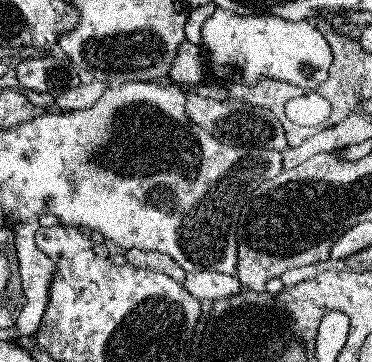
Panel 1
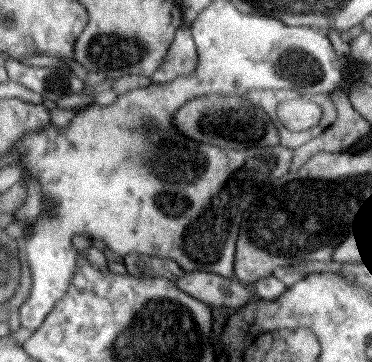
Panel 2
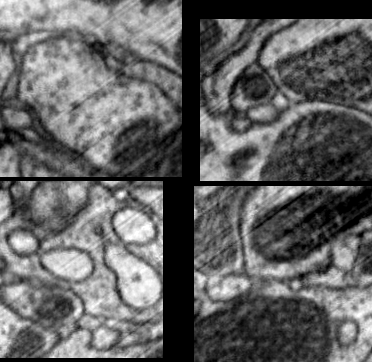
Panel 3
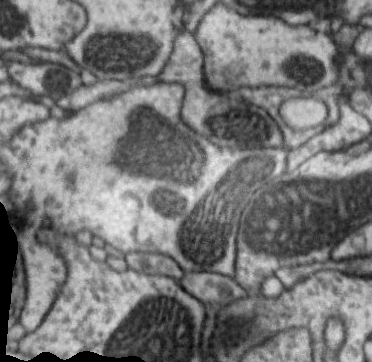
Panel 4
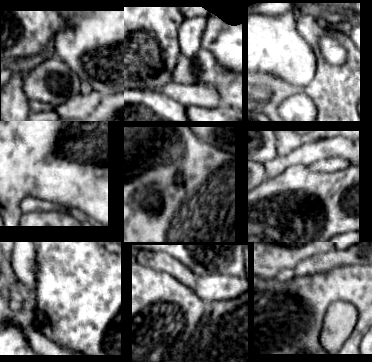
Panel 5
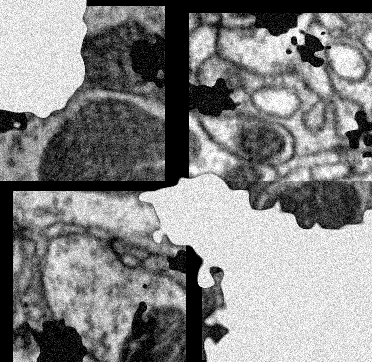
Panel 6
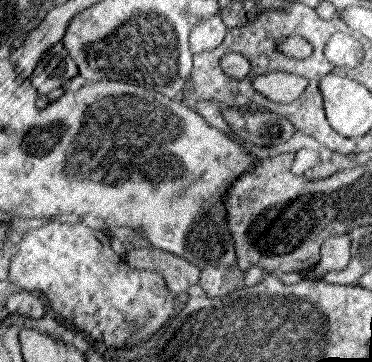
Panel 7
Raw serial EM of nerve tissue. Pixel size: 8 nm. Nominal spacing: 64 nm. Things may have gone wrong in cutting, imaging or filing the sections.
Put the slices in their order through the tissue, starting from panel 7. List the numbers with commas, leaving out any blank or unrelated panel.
7, 3, 6, 5, 1, 4, 2

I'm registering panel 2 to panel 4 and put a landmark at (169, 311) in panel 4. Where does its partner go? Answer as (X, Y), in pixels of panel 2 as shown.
(169, 311)

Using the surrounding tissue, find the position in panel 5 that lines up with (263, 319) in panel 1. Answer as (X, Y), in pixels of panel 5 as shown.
(269, 310)

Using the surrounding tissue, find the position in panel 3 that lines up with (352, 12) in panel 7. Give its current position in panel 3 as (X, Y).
(142, 189)

